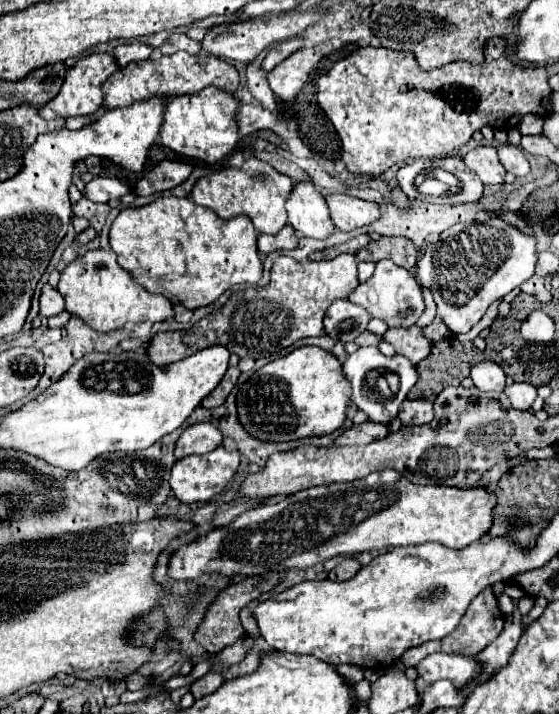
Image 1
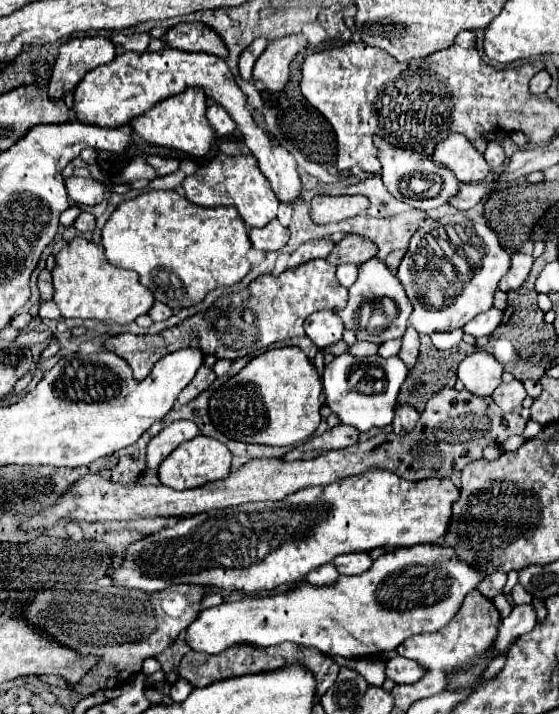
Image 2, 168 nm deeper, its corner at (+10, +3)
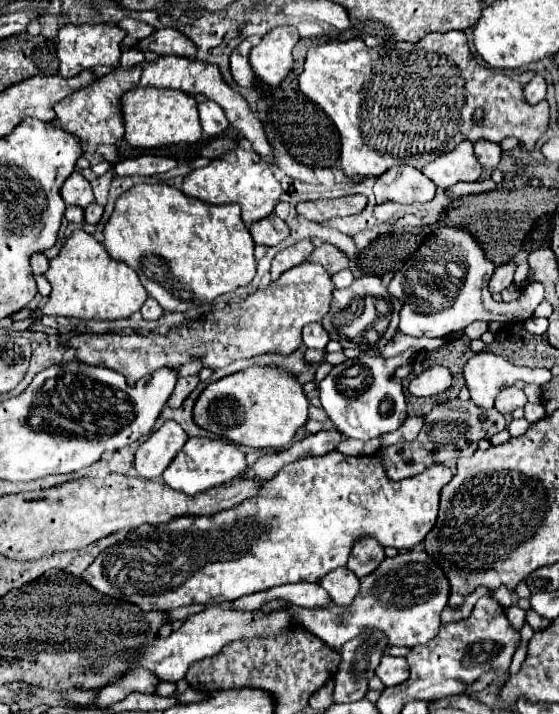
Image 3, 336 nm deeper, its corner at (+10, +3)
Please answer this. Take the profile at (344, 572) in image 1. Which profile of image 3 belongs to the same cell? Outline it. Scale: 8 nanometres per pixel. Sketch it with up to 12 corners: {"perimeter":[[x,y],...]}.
{"perimeter":[[360,538],[346,568],[358,578],[372,574],[386,558],[384,546]]}

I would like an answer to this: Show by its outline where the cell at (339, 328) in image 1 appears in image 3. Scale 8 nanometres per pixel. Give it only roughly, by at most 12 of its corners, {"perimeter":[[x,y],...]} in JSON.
{"perimeter":[[322,324],[304,326],[306,348],[324,350],[328,332]]}

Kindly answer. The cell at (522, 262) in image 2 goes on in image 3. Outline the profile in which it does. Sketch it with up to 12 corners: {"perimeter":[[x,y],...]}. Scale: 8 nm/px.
{"perimeter":[[516,264],[498,266],[488,290],[502,292],[514,278]]}

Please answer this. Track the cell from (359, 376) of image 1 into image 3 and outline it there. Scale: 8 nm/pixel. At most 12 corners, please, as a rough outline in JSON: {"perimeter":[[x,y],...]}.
{"perimeter":[[362,354],[318,384],[336,430],[372,440],[406,420],[400,364]]}

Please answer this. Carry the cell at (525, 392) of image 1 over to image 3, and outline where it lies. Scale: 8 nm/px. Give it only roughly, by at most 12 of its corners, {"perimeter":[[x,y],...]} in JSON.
{"perimeter":[[516,386],[496,396],[496,410],[506,414],[524,408],[526,394]]}

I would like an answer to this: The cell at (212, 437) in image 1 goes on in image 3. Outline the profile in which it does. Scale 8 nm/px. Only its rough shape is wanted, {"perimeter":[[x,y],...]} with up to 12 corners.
{"perimeter":[[164,422],[138,446],[134,470],[162,476],[188,434]]}

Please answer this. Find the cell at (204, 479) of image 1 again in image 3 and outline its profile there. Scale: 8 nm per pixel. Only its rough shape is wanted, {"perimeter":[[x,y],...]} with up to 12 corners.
{"perimeter":[[190,438],[162,476],[200,494],[244,474],[234,442]]}

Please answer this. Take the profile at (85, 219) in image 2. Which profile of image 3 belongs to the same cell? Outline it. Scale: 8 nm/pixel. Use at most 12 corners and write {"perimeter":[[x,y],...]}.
{"perimeter":[[92,202],[84,208],[84,220],[98,224],[102,218],[100,204]]}

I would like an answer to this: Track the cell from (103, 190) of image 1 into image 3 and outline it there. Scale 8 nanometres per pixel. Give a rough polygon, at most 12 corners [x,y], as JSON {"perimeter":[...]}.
{"perimeter":[[72,172],[60,188],[66,204],[86,208],[94,200],[90,182]]}

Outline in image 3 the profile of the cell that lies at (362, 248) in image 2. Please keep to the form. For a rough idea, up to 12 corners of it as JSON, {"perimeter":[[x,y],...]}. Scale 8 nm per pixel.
{"perimeter":[[332,244],[314,248],[308,262],[328,274],[348,268],[348,258]]}

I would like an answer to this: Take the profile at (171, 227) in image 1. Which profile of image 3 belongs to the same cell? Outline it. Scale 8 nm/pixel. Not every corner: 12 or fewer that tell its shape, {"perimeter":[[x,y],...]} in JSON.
{"perimeter":[[116,200],[104,246],[166,312],[252,282],[238,204]]}

